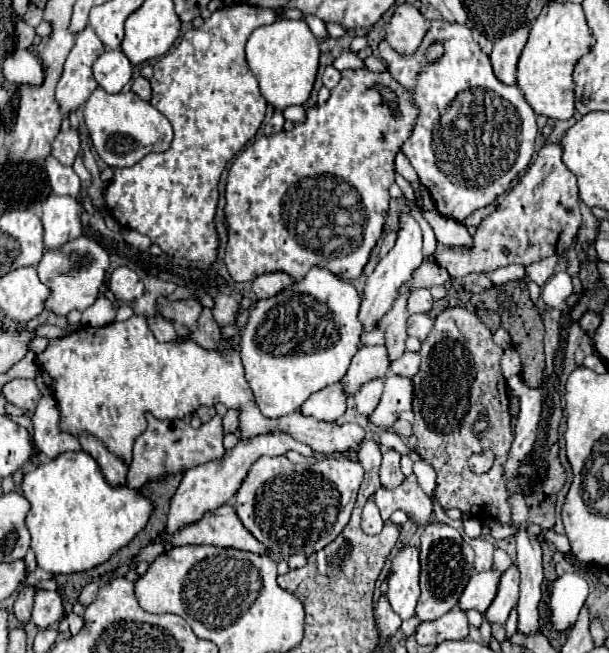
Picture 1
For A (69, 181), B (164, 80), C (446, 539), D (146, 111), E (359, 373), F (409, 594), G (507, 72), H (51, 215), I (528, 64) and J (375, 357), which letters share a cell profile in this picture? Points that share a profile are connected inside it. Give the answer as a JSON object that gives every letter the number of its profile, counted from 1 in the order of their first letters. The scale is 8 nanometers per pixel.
{"A":1,"B":2,"C":3,"D":4,"E":5,"F":6,"G":7,"H":8,"I":9,"J":5}

